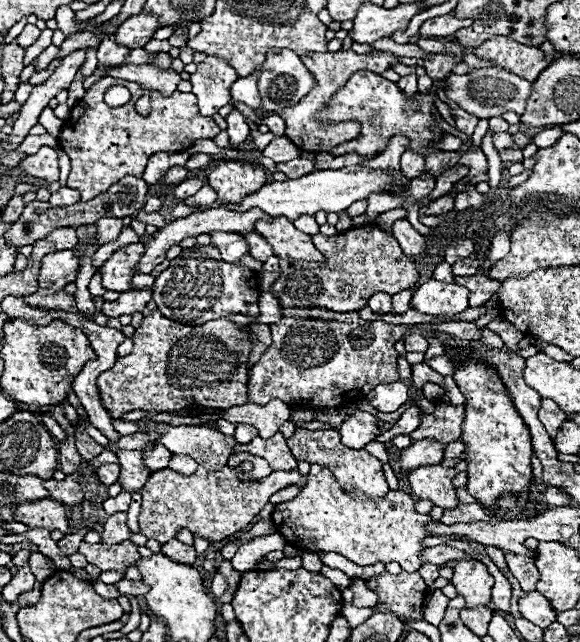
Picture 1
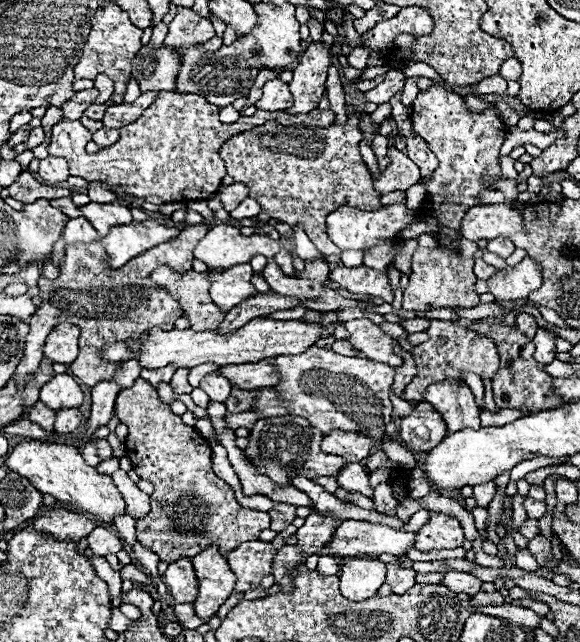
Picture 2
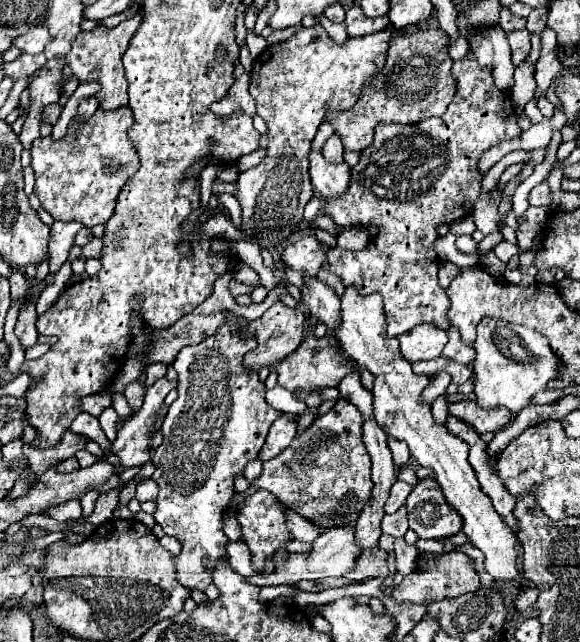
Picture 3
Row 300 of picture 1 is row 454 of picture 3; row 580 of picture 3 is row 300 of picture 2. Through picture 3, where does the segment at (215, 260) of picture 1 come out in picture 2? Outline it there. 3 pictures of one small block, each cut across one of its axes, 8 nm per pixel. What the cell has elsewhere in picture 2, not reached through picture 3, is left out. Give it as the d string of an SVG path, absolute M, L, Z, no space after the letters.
M168 266L158 268L152 274L152 282L166 292L178 296L184 314L190 318L190 328L194 331L215 330L224 318L220 308L208 296L210 278L202 272L186 272L184 278L176 276Z

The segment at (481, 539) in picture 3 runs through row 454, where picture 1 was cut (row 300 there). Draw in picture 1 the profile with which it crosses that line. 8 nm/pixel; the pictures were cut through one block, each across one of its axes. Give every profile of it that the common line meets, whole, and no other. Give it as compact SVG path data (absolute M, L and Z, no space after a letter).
M428 280L412 296L412 308L428 316L460 314L468 308L468 288Z

